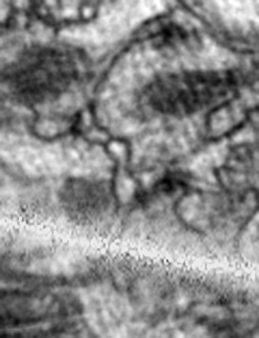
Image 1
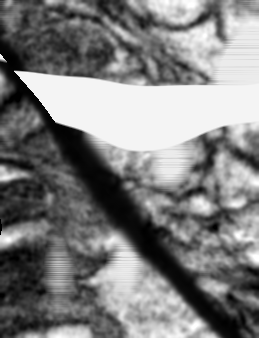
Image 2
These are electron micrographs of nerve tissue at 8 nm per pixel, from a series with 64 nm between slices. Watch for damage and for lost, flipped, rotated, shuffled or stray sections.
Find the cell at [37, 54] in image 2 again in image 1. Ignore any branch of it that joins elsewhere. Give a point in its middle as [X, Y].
[31, 65]

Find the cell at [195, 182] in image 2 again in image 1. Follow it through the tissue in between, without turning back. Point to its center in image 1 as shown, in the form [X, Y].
[222, 122]

